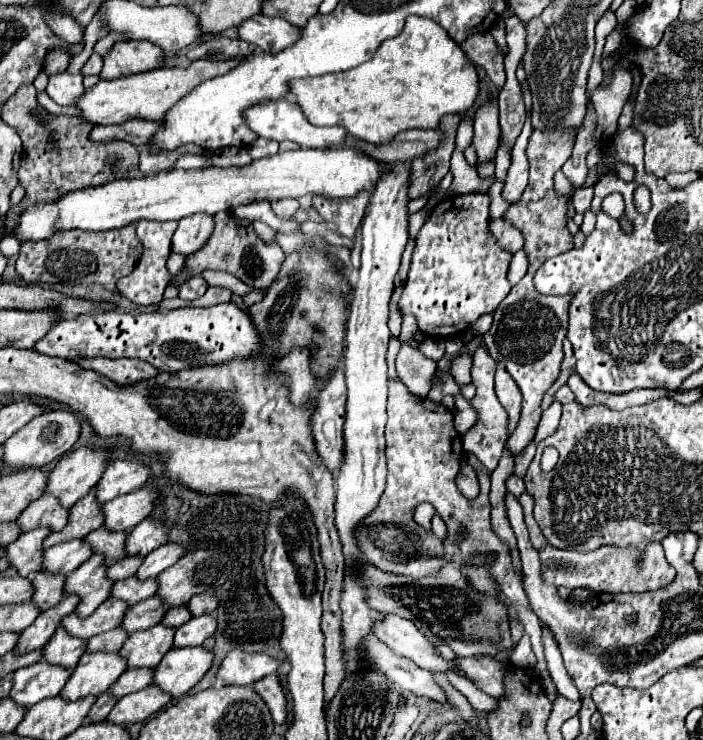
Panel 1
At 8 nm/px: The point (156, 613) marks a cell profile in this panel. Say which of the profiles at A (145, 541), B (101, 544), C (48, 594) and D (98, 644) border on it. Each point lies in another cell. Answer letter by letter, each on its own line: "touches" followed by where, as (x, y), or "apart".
A: apart
B: apart
C: apart
D: touches (124, 630)

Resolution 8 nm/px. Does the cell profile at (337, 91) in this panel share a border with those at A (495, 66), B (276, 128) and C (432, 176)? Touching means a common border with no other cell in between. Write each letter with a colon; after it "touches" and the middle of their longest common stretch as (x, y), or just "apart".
A: touches (467, 55)
B: touches (320, 125)
C: touches (448, 115)

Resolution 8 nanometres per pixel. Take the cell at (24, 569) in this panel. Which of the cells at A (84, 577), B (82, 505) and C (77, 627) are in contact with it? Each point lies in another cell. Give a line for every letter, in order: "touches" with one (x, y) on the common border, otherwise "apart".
A: apart
B: touches (42, 542)
C: apart

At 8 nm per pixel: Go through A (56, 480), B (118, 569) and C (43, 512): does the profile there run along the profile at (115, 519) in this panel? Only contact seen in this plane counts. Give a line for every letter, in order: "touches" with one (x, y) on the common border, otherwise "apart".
A: apart
B: apart
C: apart

